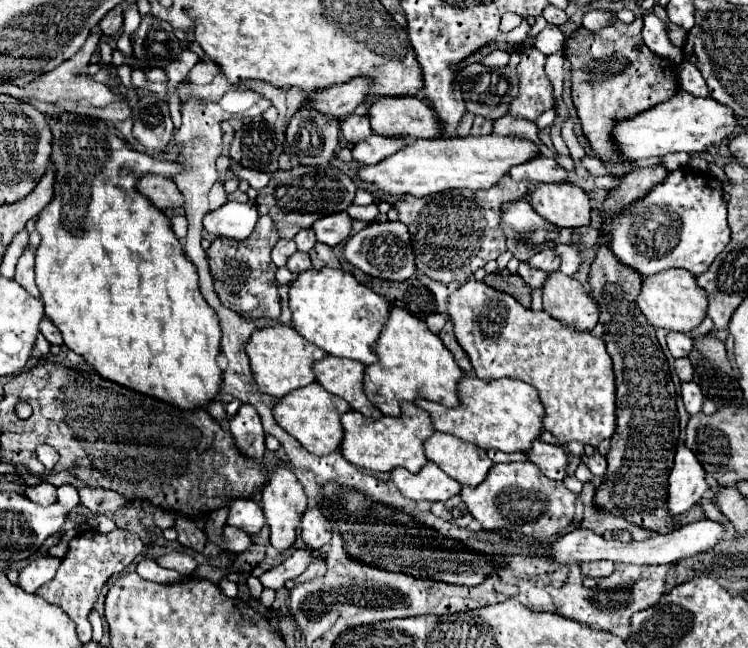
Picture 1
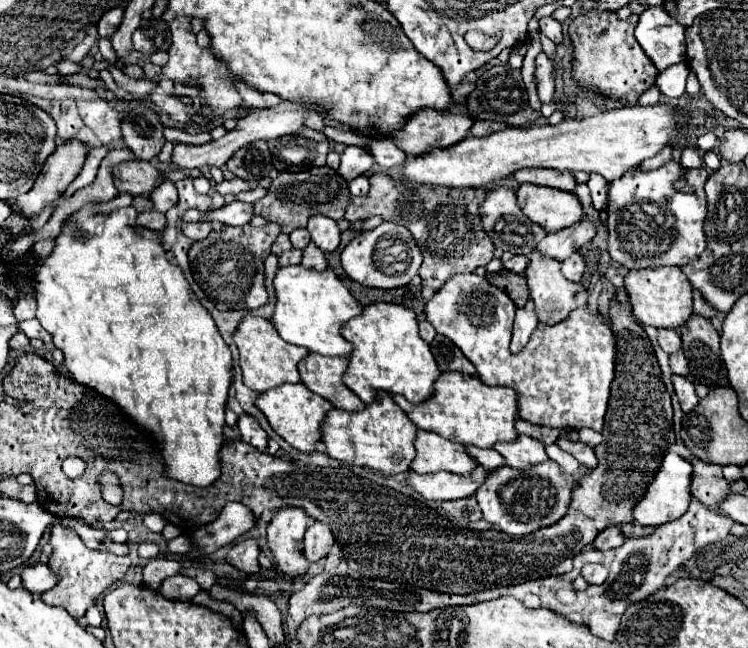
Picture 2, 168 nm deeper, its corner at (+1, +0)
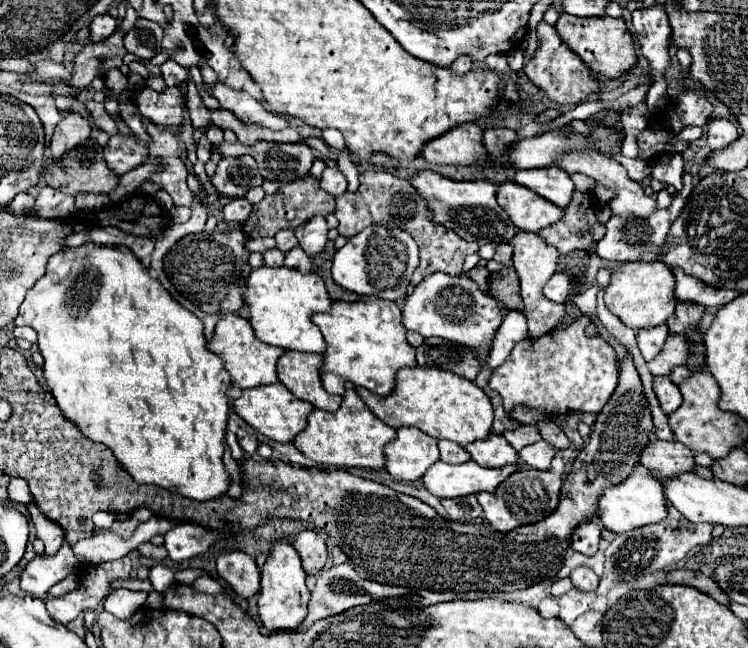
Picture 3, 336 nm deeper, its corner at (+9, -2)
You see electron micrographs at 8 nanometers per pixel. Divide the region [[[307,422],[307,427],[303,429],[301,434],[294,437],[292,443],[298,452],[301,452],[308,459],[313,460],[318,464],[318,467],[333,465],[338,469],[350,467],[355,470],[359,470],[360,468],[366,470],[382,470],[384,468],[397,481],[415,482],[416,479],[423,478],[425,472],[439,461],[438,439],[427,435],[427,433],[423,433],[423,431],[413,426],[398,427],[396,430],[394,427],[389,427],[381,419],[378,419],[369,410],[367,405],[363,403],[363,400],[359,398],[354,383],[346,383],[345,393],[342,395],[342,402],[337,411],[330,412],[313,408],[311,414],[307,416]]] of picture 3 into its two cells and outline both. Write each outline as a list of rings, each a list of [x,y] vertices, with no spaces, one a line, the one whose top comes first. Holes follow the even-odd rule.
[[[346,383],[342,402],[335,412],[314,409],[307,416],[307,427],[293,439],[298,452],[313,460],[318,467],[336,466],[338,469],[360,468],[382,470],[385,465],[384,448],[395,437],[396,430],[372,413],[356,393],[354,383]]]
[[[413,426],[398,427],[395,437],[385,445],[385,465],[384,469],[391,477],[401,482],[415,482],[416,479],[423,478],[425,472],[439,461],[438,439],[423,433],[423,431]]]

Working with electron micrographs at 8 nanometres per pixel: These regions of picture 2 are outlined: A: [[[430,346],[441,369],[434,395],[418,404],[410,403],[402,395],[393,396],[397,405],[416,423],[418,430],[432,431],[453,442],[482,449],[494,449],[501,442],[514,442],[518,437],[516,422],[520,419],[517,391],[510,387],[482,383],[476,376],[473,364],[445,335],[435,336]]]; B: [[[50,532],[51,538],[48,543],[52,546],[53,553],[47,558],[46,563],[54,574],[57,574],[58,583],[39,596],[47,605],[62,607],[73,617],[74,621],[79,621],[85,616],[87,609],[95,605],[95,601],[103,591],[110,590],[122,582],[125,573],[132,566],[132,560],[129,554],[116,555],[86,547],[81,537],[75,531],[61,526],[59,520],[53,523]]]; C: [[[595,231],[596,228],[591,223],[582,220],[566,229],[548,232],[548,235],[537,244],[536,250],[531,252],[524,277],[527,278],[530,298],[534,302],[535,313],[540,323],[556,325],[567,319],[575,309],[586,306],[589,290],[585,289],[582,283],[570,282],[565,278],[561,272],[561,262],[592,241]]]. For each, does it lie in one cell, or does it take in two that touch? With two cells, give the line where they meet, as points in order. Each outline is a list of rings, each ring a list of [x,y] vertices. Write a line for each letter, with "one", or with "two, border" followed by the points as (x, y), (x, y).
A: two, border (441, 372), (452, 370), (475, 376)
B: one
C: two, border (535, 250), (548, 256), (560, 262)

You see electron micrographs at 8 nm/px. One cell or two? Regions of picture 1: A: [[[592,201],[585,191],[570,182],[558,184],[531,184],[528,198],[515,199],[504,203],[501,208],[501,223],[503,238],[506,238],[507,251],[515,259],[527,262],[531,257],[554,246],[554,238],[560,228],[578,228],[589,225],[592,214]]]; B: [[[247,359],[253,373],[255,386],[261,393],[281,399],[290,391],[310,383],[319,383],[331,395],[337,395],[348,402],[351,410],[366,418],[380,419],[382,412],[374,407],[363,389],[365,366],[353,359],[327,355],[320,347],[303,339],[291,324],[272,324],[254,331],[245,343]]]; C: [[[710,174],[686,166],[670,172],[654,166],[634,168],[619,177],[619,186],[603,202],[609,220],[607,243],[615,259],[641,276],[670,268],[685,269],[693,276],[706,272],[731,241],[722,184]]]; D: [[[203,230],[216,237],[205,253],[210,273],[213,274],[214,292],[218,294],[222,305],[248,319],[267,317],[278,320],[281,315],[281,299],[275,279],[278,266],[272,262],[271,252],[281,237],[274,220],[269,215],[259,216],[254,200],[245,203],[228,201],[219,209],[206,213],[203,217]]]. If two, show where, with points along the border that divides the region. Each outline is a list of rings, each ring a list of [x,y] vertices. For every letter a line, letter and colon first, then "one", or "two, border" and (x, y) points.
A: two, border (528, 198), (529, 204), (540, 216), (559, 228)
B: two, border (327, 356), (320, 358), (311, 367), (316, 381)
C: two, border (668, 171), (660, 182), (657, 182), (632, 203), (616, 210), (608, 217)
D: two, border (259, 216), (252, 230), (241, 240), (225, 236), (218, 236), (216, 238)

